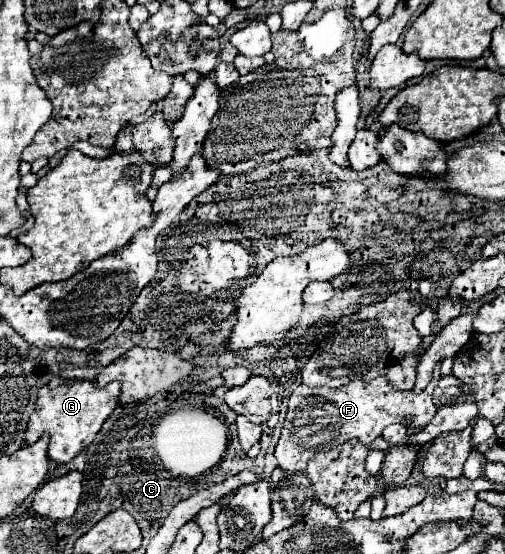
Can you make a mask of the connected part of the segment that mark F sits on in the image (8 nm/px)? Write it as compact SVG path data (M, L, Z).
M383 377L373 381L351 381L339 389L331 387L307 387L299 385L289 397L289 411L285 425L275 447L275 457L279 467L289 473L305 473L307 461L319 453L329 451L351 437L357 437L363 445L369 445L381 435L381 431L391 423L401 423L405 417L411 417L409 429L423 429L435 415L435 405L431 401L433 389L439 377L433 377L423 393L397 391Z

